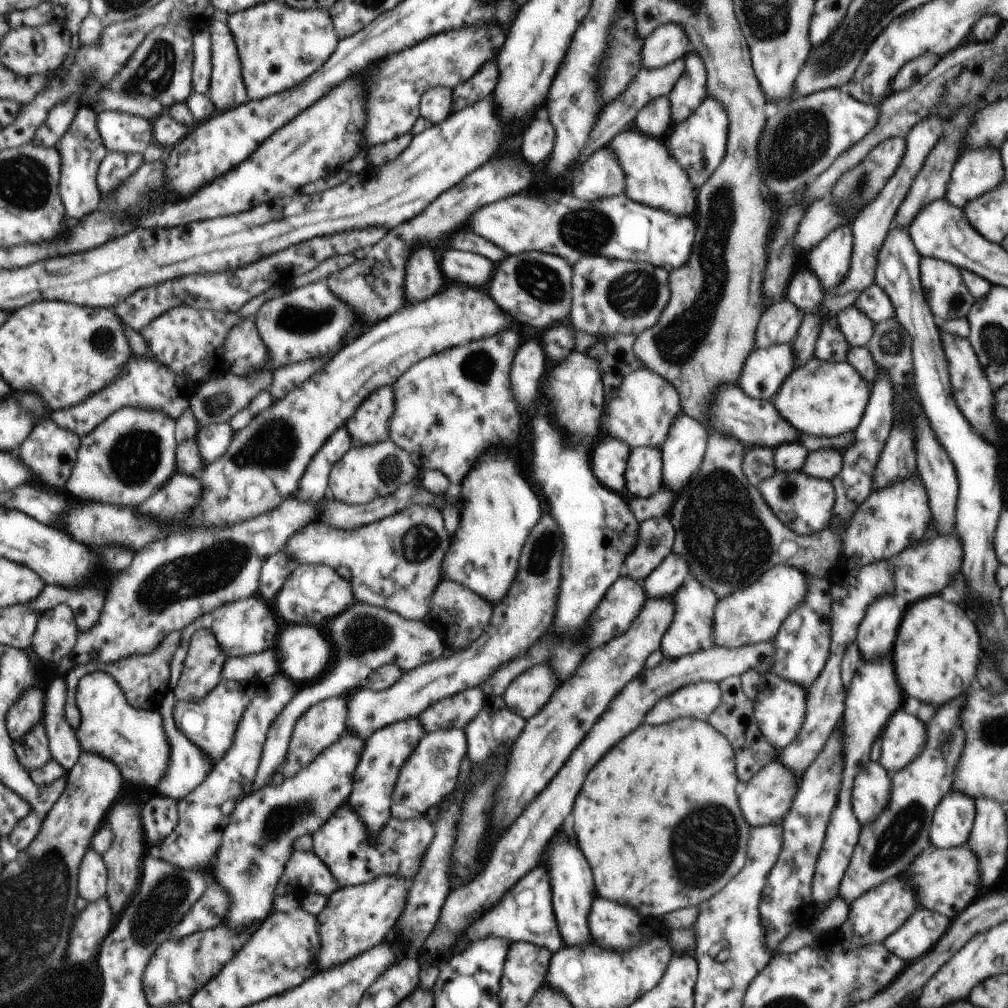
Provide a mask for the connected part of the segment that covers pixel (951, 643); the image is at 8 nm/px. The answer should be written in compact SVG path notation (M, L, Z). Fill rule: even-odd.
M930 596L906 610L894 644L896 678L906 696L938 708L970 688L976 680L980 660L982 646L978 628L962 606L946 602L940 596Z

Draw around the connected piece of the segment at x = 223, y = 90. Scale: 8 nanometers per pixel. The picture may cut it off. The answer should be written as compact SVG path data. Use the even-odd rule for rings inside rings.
M212 20L209 22L209 31L211 34L212 51L212 72L211 84L206 95L214 102L218 110L230 110L248 102L248 93L244 83L244 75L241 60L234 42L231 30L227 23Z

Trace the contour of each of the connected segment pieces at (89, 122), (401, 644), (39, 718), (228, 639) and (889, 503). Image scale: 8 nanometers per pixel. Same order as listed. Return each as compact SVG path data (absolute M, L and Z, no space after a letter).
M82 108L77 112L70 130L55 144L58 152L61 152L61 199L66 204L66 212L70 212L68 218L86 218L94 211L101 208L102 194L97 184L97 172L101 162L108 155L108 150L102 140L100 130L97 127L97 113L92 108Z
M360 602L351 605L342 616L332 620L332 642L334 642L334 652L336 652L336 664L329 666L330 670L327 669L318 680L310 682L310 686L304 688L303 684L296 696L274 720L274 726L270 726L268 738L263 746L260 770L254 779L251 792L271 784L272 776L285 763L296 721L311 706L338 695L348 697L358 688L363 687L372 671L377 671L388 663L397 664L405 673L426 664L426 662L430 663L430 660L438 660L438 656L444 650L442 640L438 638L438 634L432 628L428 628L427 624L404 620L394 612L388 612L382 608L372 608L372 606L366 606Z
M38 687L28 689L10 707L8 714L9 736L16 741L24 740L26 735L37 725L42 723L45 714L45 691Z
M254 596L248 600L240 599L238 604L226 604L226 608L218 608L218 612L210 612L210 616L208 614L202 615L200 619L196 619L188 627L181 630L180 645L170 663L172 669L171 688L175 688L180 682L182 671L185 668L185 660L188 658L189 647L192 645L193 635L201 634L202 630L212 630L214 638L218 640L218 644L226 656L248 656L248 654L264 652L268 648L274 648L276 636L278 636L278 624L276 624L272 612L268 608L264 608L262 602Z
M914 476L894 486L870 494L870 498L866 498L853 514L841 546L843 565L862 568L880 560L888 560L924 536L930 524L930 506L920 478Z

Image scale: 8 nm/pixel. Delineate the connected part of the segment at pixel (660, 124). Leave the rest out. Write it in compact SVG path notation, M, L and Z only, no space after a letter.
M668 97L656 98L650 104L642 107L634 120L636 128L640 128L642 134L662 138L671 129L671 104Z

